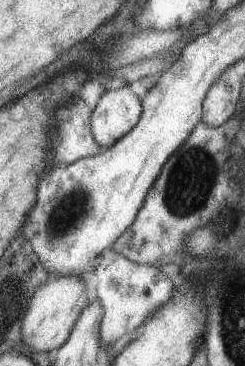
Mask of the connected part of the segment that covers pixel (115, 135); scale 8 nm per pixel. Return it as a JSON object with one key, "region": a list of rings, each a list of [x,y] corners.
{"region":[[[128,84],[100,95],[90,115],[90,128],[97,145],[107,149],[121,139],[136,123],[142,105]]]}

